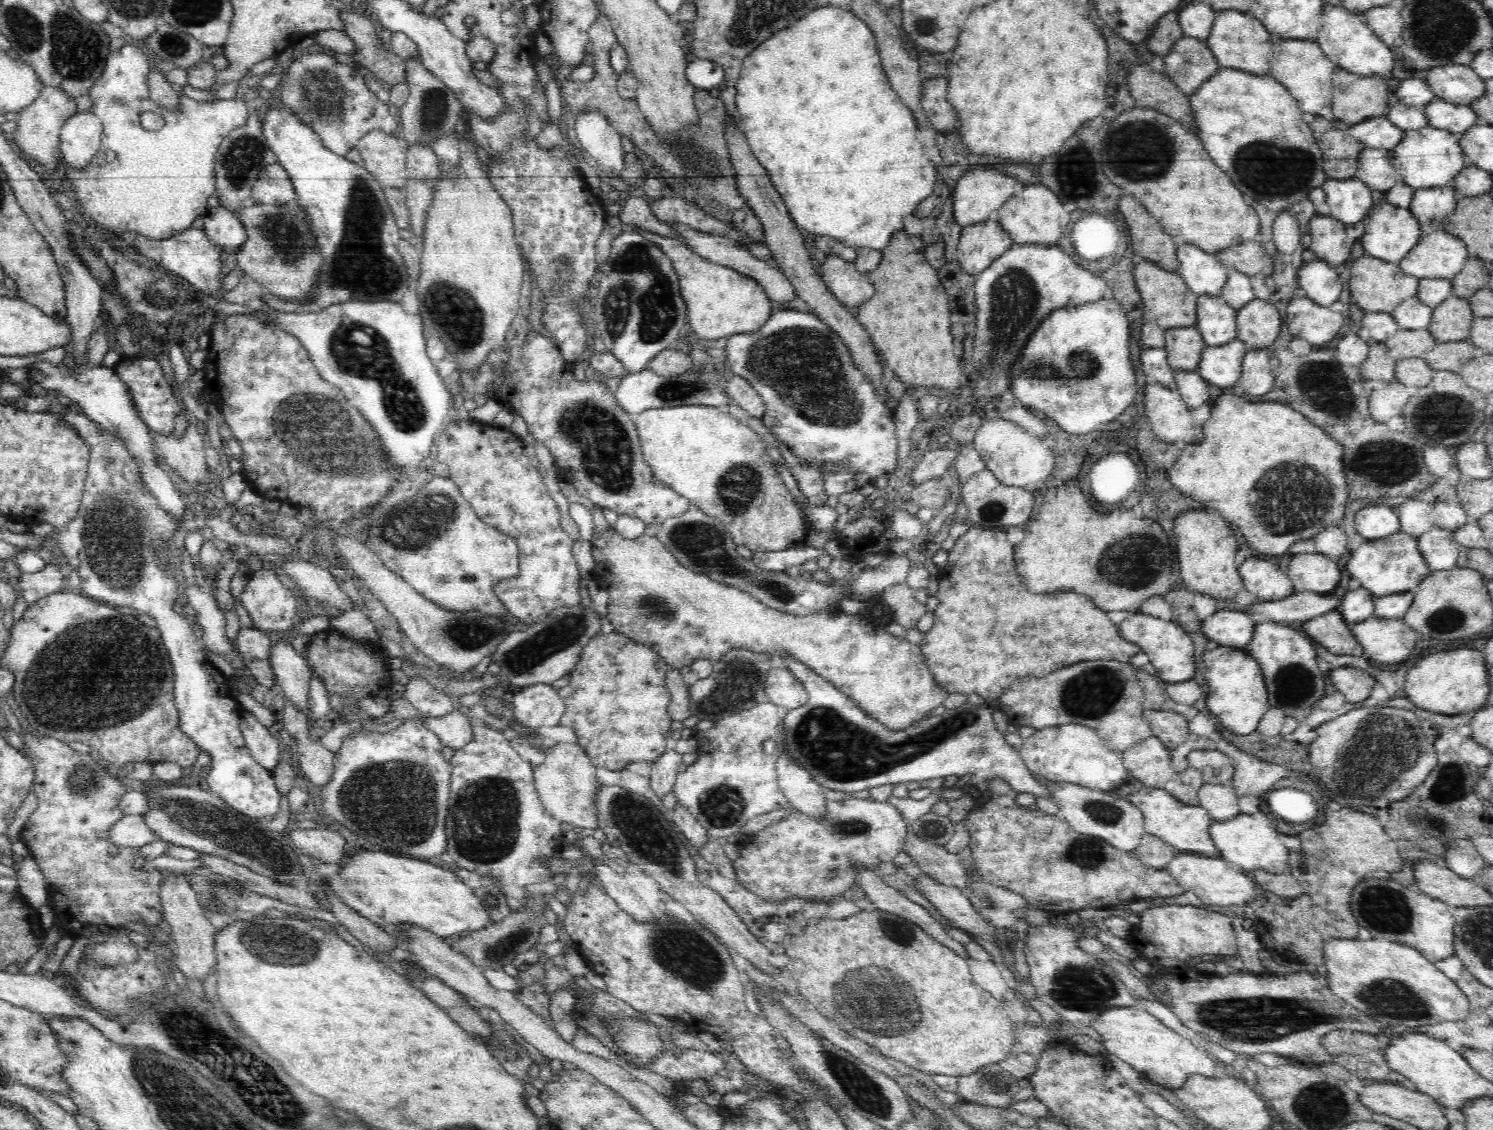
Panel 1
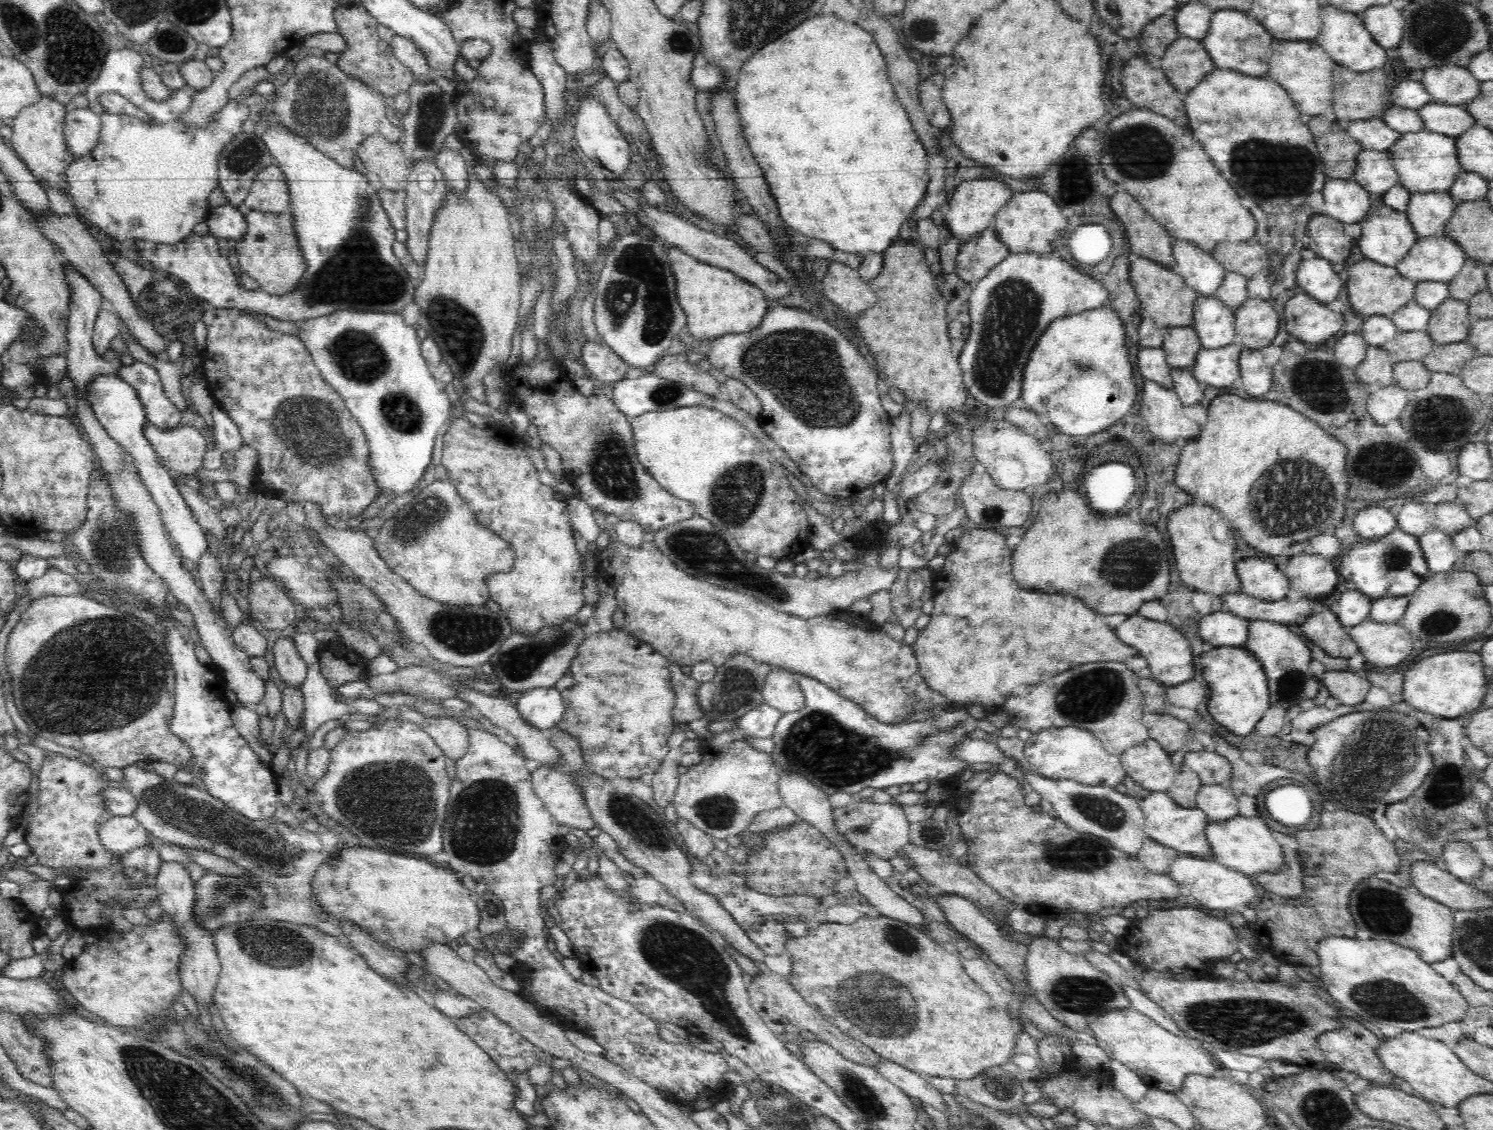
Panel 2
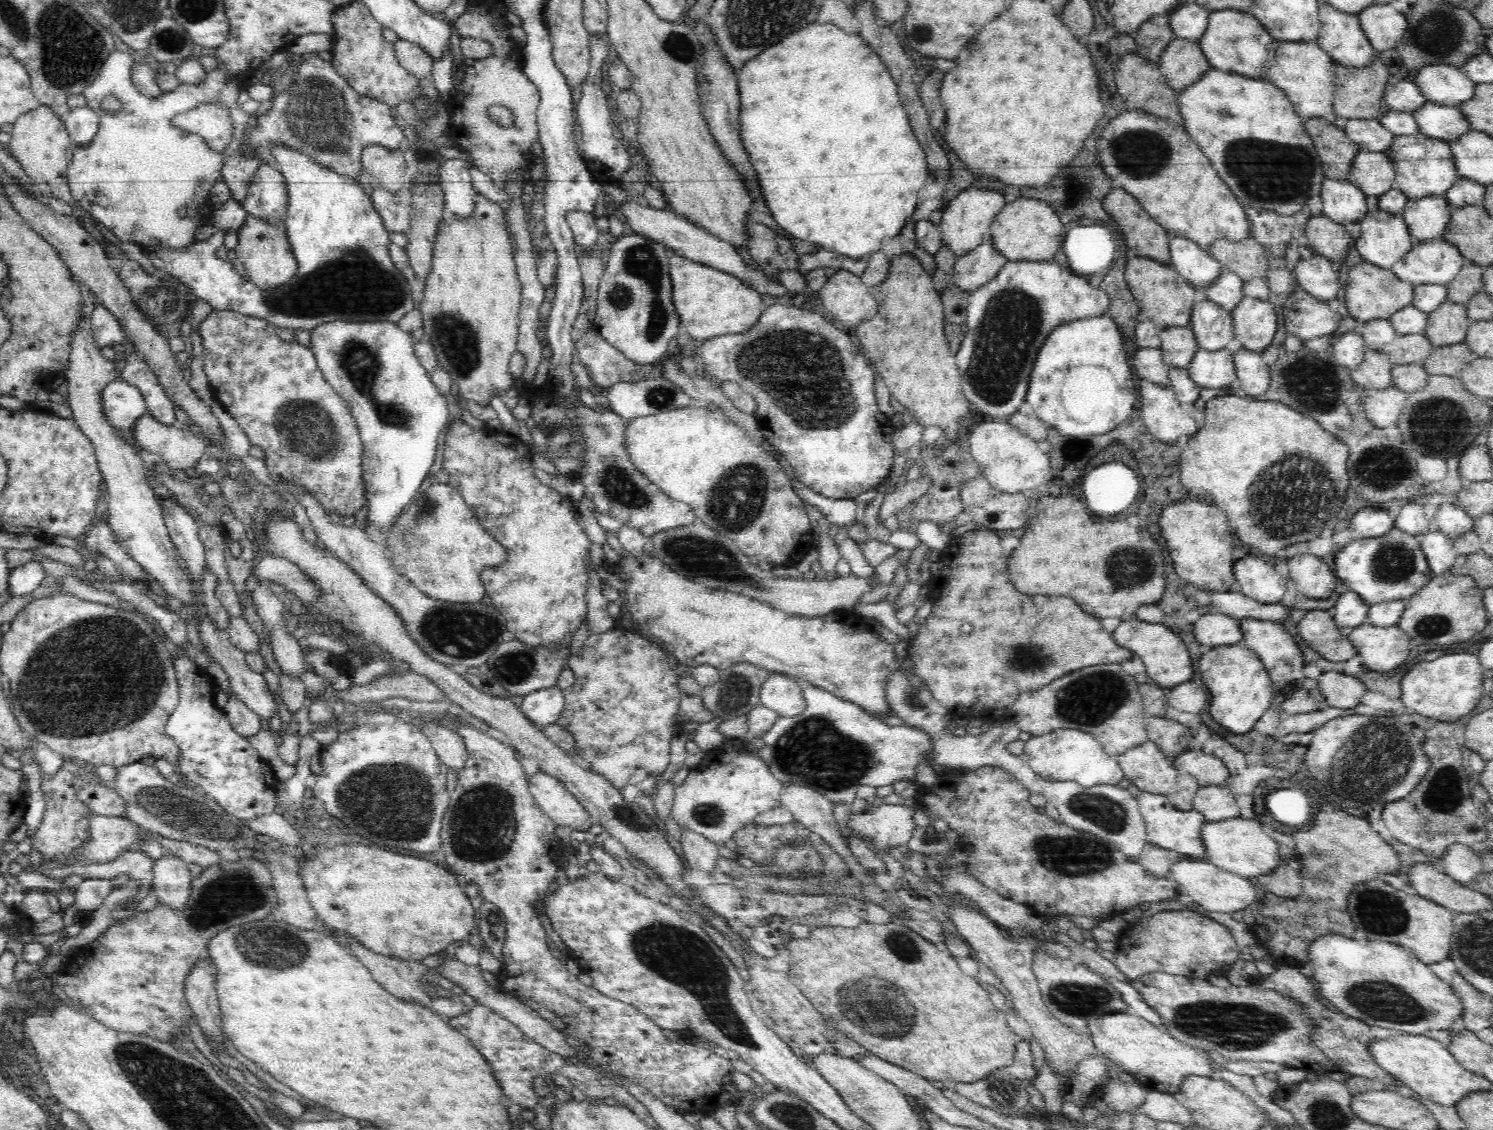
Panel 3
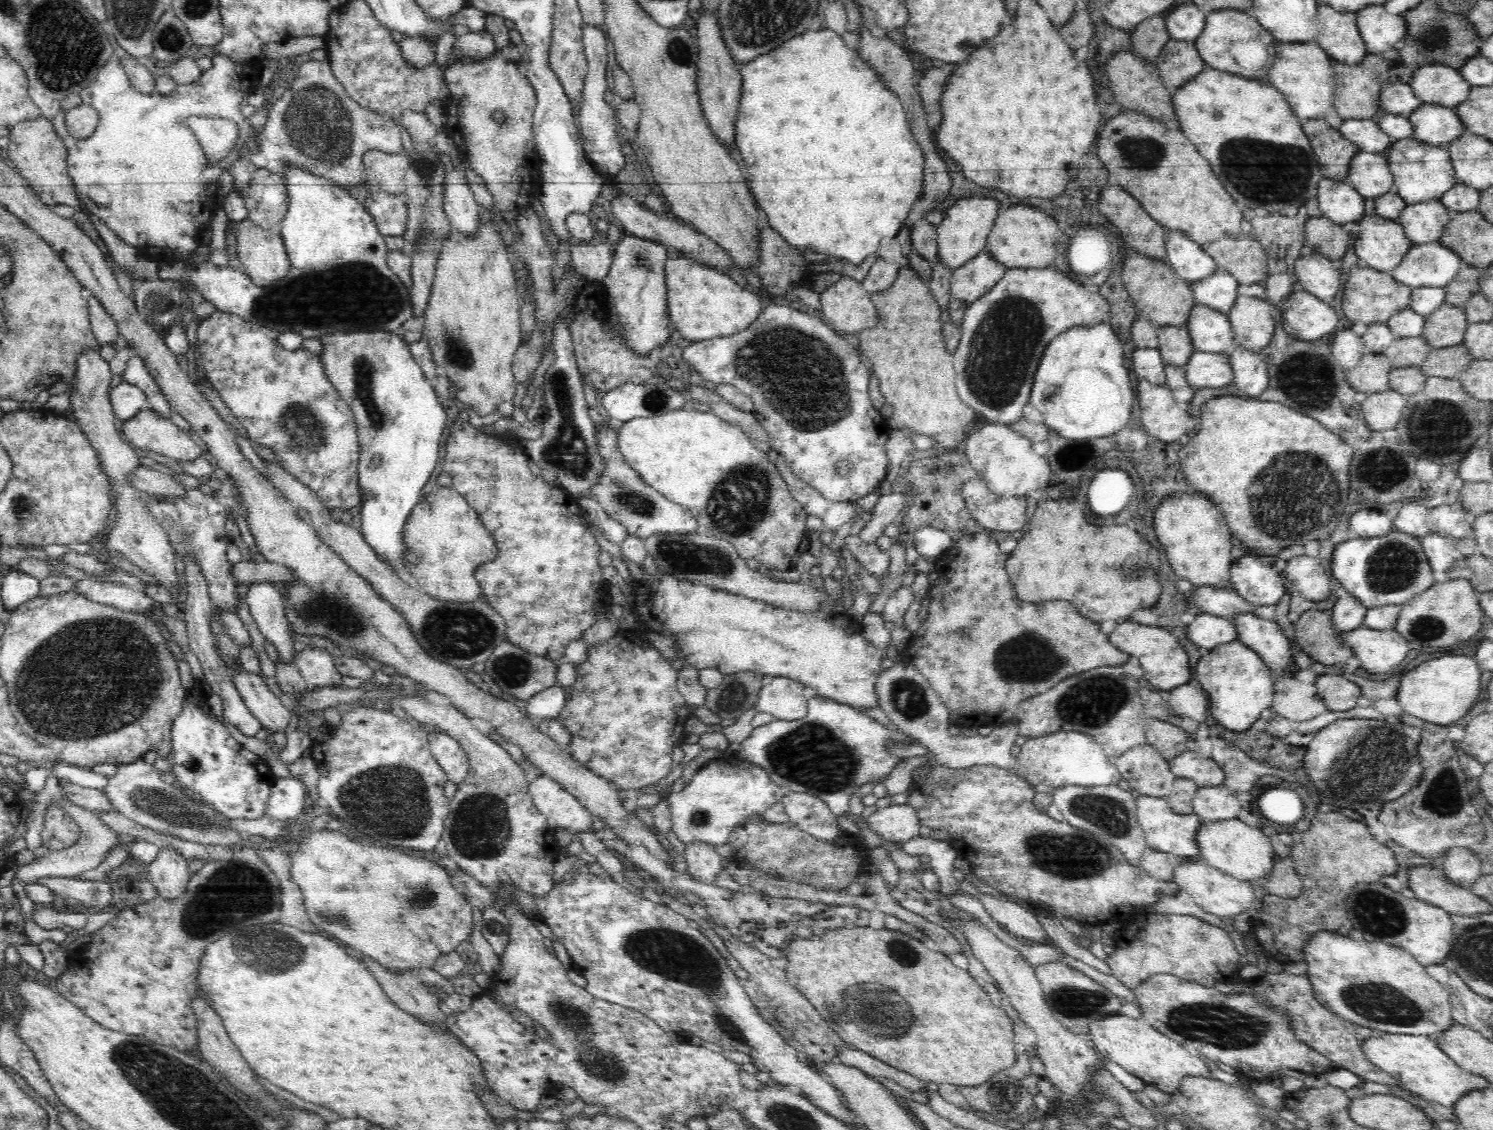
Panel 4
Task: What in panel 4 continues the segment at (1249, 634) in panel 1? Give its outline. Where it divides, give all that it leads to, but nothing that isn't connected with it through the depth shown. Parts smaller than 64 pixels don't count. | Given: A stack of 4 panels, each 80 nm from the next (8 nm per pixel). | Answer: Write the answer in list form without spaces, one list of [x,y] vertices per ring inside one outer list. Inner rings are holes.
[[[1201,613],[1186,628],[1188,640],[1192,644],[1209,650],[1238,638],[1235,624],[1229,617],[1224,616]]]

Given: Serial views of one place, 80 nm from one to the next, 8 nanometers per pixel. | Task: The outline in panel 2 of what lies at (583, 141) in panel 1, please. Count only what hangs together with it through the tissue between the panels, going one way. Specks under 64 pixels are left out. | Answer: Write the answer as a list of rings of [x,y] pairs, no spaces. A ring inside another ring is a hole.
[[[588,95],[579,102],[574,130],[579,150],[596,164],[598,174],[608,180],[620,179],[621,174],[630,164],[630,156],[634,148],[626,142],[623,132],[596,97]]]

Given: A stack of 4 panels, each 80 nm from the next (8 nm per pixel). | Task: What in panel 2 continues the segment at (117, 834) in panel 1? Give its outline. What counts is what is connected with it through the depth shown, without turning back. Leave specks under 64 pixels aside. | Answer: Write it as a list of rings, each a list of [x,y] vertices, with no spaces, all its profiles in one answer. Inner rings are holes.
[[[131,815],[114,816],[114,818],[106,820],[98,828],[98,839],[100,839],[106,853],[116,856],[121,856],[136,847],[148,844],[159,847],[164,843],[162,839],[158,839],[146,831]]]

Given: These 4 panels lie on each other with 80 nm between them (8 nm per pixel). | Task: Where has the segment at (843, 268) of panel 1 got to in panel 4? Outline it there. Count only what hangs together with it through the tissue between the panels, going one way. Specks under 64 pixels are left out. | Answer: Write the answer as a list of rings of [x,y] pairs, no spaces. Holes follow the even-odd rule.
[[[843,276],[820,294],[824,322],[840,334],[855,334],[877,324],[876,306],[862,285],[849,276]]]

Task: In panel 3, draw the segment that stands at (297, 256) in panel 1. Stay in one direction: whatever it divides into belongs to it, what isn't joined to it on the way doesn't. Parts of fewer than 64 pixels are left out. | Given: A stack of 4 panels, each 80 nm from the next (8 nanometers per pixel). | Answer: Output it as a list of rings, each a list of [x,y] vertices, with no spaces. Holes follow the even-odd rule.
[[[247,215],[245,223],[237,230],[237,236],[238,245],[234,249],[237,259],[244,265],[247,278],[262,290],[287,283],[296,274],[298,265],[291,251],[284,221],[270,224],[268,220]]]

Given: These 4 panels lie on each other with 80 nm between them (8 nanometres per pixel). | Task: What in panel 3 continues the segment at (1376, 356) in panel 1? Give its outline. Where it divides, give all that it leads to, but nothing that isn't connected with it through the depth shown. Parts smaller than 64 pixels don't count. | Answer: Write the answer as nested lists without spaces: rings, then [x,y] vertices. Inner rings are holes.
[[[1370,348],[1363,361],[1351,369],[1352,381],[1369,392],[1392,387],[1392,367],[1387,354]]]

